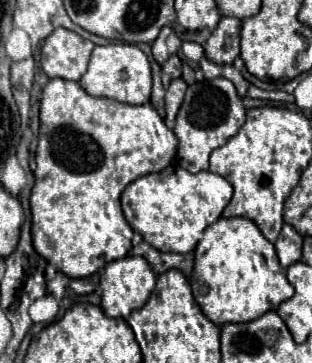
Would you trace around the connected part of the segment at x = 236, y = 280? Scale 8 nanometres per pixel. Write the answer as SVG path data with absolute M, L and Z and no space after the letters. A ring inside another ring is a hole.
M220 217L216 223L204 229L204 235L194 249L194 271L190 275L190 287L204 315L216 325L254 321L266 311L278 309L282 301L294 295L294 287L286 279L286 269L278 263L274 245L260 233L260 229L256 229L256 223L248 221L246 217Z

